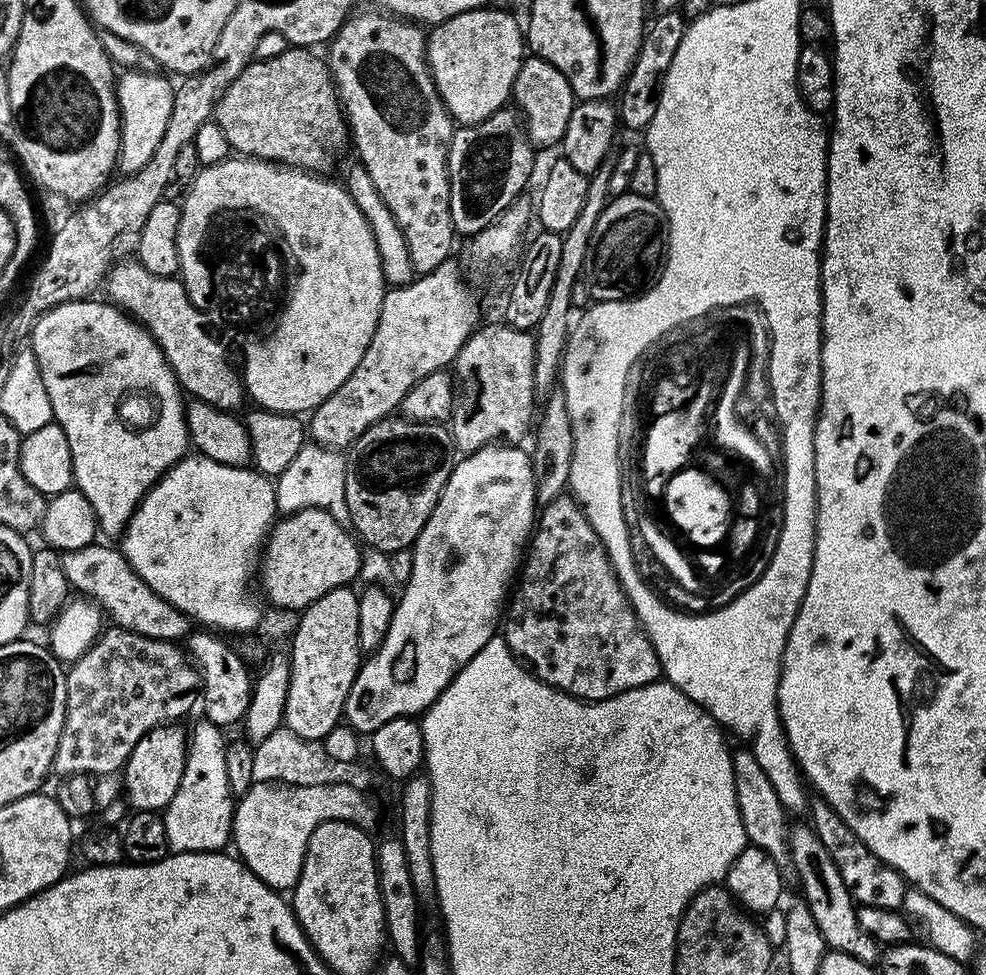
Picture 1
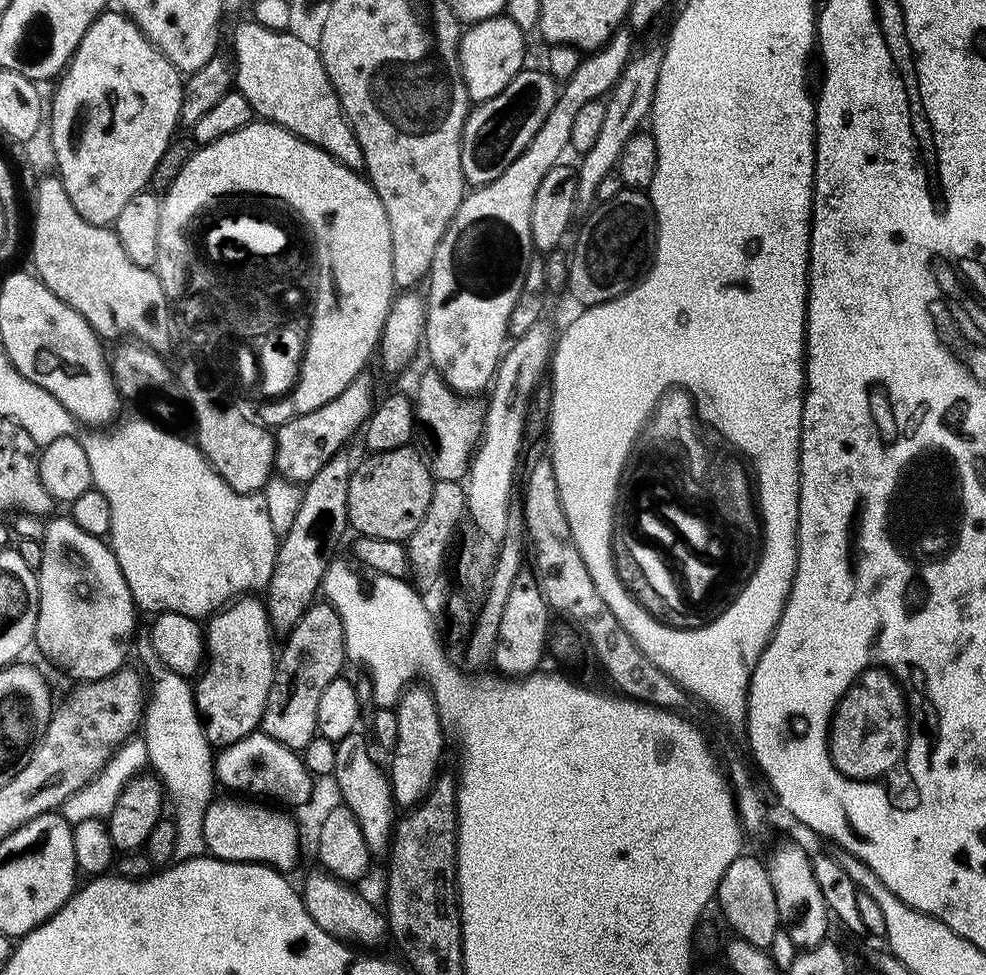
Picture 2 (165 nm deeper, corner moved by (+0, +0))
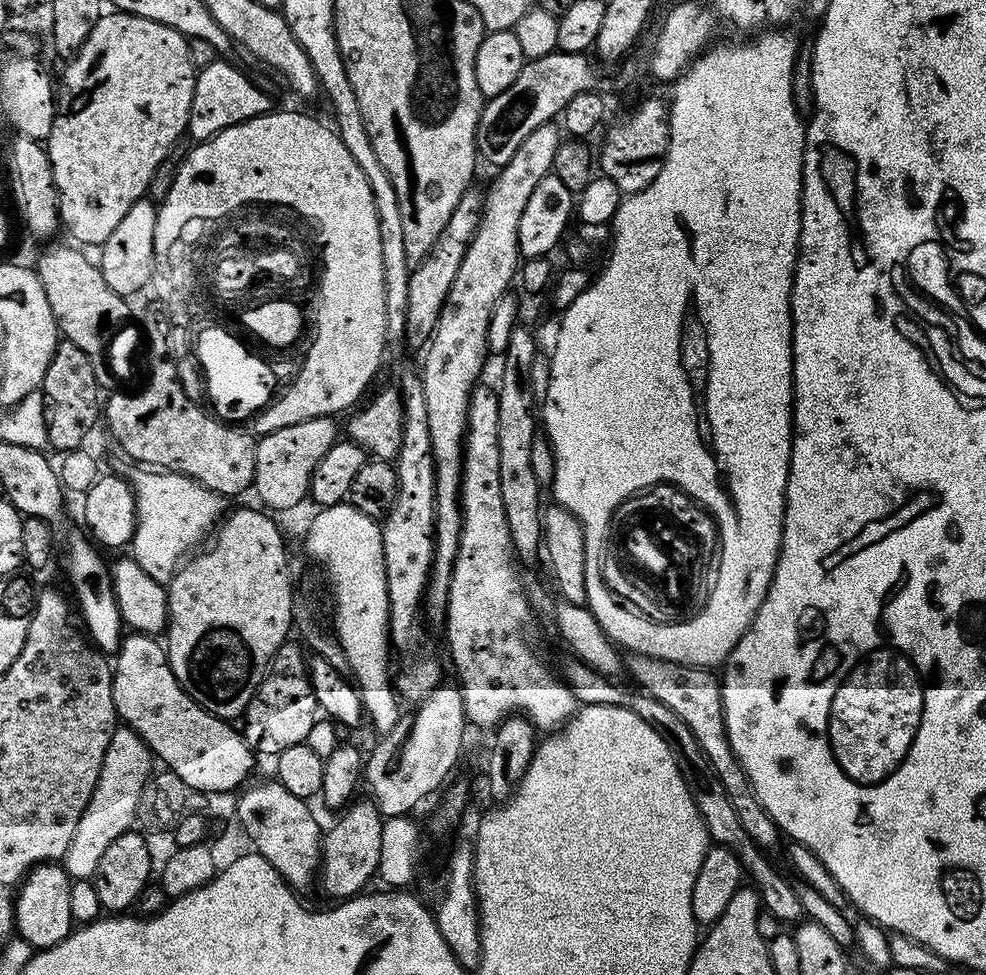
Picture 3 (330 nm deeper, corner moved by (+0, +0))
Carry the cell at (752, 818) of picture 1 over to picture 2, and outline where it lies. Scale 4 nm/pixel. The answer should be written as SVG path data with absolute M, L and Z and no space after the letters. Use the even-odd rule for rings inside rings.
M780 844L766 857L770 883L777 902L779 927L796 943L797 949L807 950L825 943L828 936L830 913L822 890L818 890L812 869L812 856L800 844Z

